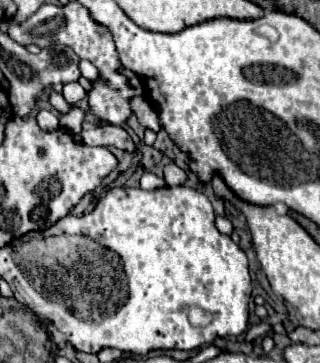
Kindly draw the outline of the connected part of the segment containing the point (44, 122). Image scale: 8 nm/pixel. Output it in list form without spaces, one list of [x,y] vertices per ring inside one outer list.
[[[40,110],[38,116],[36,116],[36,120],[38,120],[40,128],[44,128],[44,130],[52,132],[52,130],[58,128],[58,116],[52,114],[52,112],[48,112],[48,110]]]

